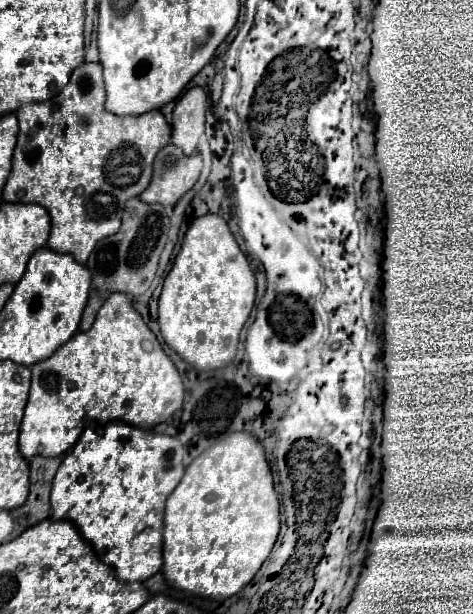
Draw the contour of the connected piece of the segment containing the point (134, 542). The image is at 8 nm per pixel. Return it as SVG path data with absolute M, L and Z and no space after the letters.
M90 422L54 476L50 494L52 520L72 522L80 530L82 538L92 544L96 554L104 558L104 564L112 566L116 578L122 582L144 582L162 568L164 502L178 486L182 474L182 444L178 438L142 430L124 422L108 422L104 426Z

